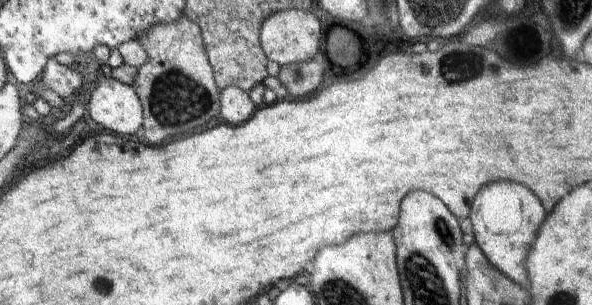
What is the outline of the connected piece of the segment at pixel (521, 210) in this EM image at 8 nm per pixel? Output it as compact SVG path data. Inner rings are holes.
M494 181L478 189L469 214L475 244L484 256L512 282L523 289L530 286L526 257L538 229L547 217L538 197L526 186L514 181Z

